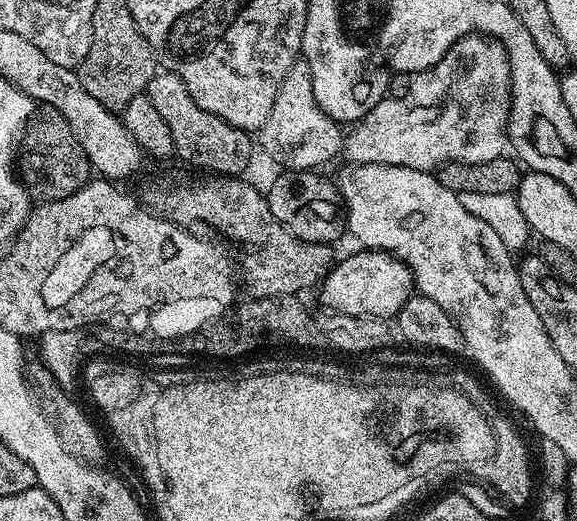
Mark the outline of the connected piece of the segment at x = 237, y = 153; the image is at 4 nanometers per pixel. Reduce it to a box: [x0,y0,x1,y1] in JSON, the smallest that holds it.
[145,71,252,177]

